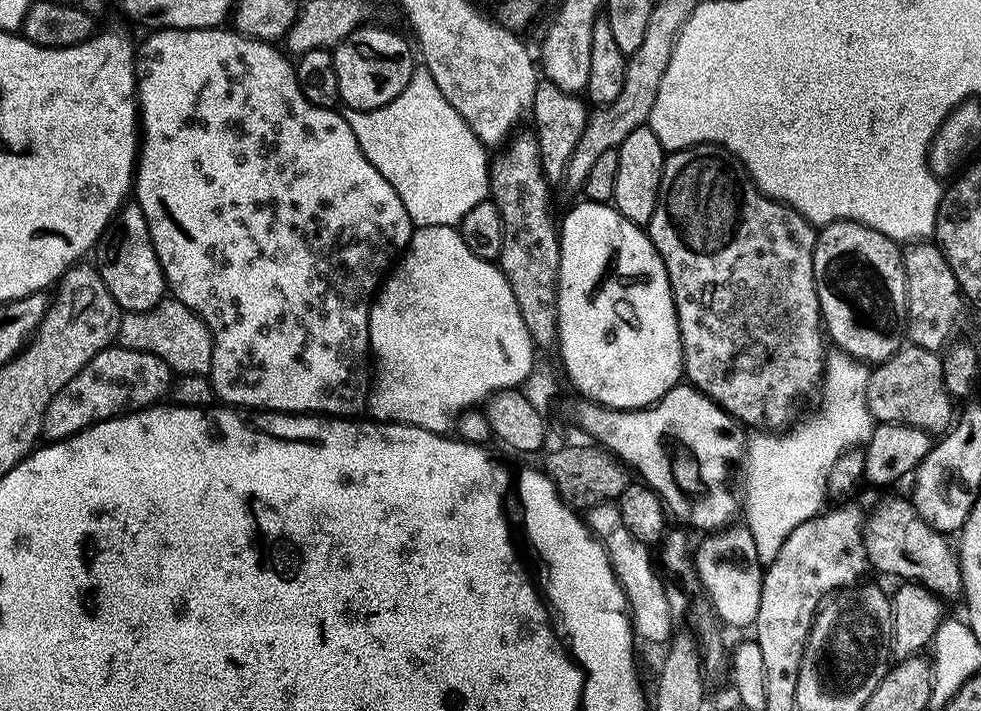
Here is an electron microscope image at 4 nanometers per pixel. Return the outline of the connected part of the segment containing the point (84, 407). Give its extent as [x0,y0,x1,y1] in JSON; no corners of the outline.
[43,346,174,442]

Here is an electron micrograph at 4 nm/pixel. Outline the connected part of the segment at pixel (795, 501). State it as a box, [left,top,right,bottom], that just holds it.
[742,350,874,566]

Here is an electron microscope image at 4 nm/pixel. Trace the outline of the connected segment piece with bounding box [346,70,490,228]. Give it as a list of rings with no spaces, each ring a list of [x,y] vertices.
[[[427,70],[413,71],[410,82],[402,90],[402,94],[398,98],[394,98],[386,106],[375,108],[369,112],[349,111],[346,116],[350,130],[354,130],[354,138],[358,138],[358,146],[363,150],[364,157],[370,161],[376,169],[380,171],[380,176],[386,178],[386,182],[390,182],[390,186],[394,186],[394,190],[398,194],[398,198],[402,198],[402,202],[406,206],[408,216],[412,219],[413,225],[423,226],[426,228],[438,228],[441,226],[456,226],[463,221],[467,212],[474,210],[474,206],[485,203],[490,196],[490,156],[484,153],[485,145],[472,132],[469,124],[458,114],[458,110],[454,110],[454,106],[450,106],[450,102],[442,94],[442,90],[438,90],[438,86],[434,82],[434,78]]]

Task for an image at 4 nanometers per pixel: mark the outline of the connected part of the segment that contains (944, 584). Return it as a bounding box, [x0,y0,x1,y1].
[863,496,963,598]

